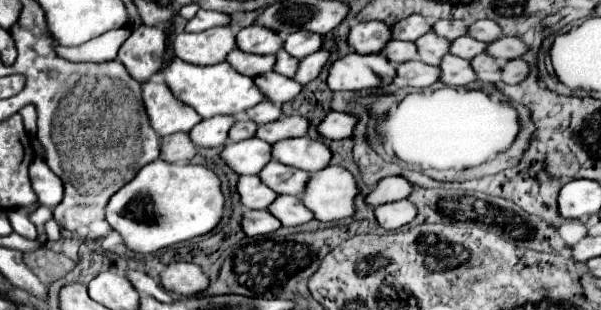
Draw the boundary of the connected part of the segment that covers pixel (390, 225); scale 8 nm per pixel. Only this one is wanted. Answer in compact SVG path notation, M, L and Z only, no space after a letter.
M407 199L373 207L373 213L375 213L377 223L379 223L383 229L399 229L399 227L411 223L413 217L417 215L415 205L409 203Z

